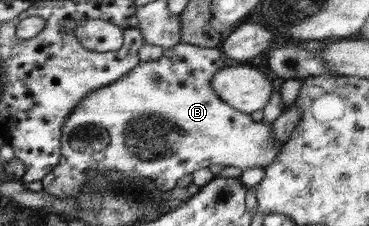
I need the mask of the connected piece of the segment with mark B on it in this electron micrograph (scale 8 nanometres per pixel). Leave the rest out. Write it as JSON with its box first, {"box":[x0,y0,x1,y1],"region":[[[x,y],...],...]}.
{"box":[41,42,284,198],"region":[[[179,42],[172,48],[165,49],[164,54],[155,61],[140,61],[139,66],[133,68],[131,72],[124,75],[123,78],[117,80],[114,84],[99,88],[96,92],[91,92],[81,100],[81,104],[77,104],[73,109],[73,112],[67,116],[67,120],[63,120],[63,126],[61,126],[61,157],[59,164],[55,165],[55,168],[43,176],[41,179],[43,190],[47,194],[57,196],[57,198],[76,198],[79,196],[79,192],[83,192],[83,188],[87,188],[87,182],[89,182],[89,175],[87,170],[93,170],[93,172],[121,172],[121,174],[129,175],[130,177],[139,176],[139,178],[147,178],[147,180],[153,180],[161,192],[167,192],[175,188],[177,180],[183,178],[185,174],[191,174],[194,170],[199,168],[210,168],[213,164],[219,164],[223,166],[237,166],[243,171],[246,168],[265,168],[267,165],[272,164],[279,155],[280,148],[284,146],[284,142],[279,145],[277,140],[273,140],[273,126],[271,124],[264,123],[262,121],[254,121],[250,114],[247,112],[241,112],[235,110],[230,104],[227,104],[225,100],[215,95],[215,92],[211,89],[210,79],[214,77],[215,72],[218,72],[221,68],[225,68],[229,64],[237,64],[236,62],[227,60],[222,54],[220,48],[202,48],[198,45],[184,44]]]}

